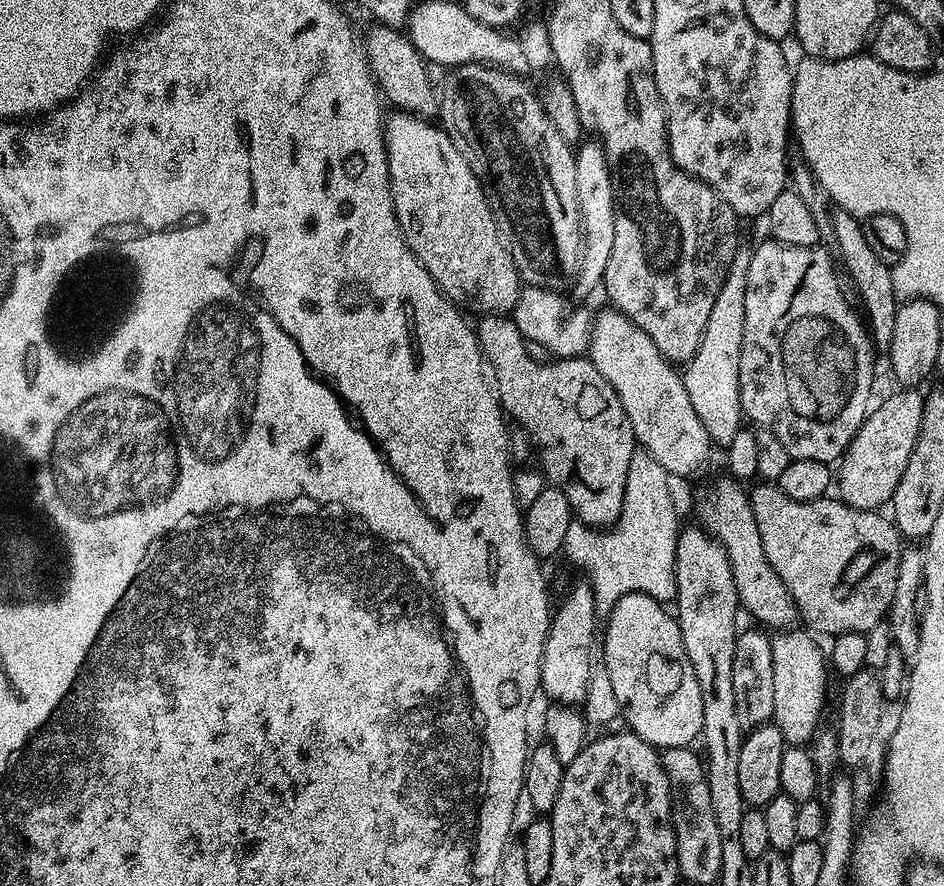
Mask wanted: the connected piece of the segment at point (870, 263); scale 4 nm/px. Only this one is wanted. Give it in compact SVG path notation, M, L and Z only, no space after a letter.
M839 210L833 211L831 217L836 239L834 252L838 260L840 255L839 263L842 268L844 263L844 268L848 271L857 294L860 295L859 307L866 317L873 345L880 350L887 349L890 338L894 338L894 318L898 307L891 267L886 262L882 262L882 258L878 258L878 254L874 254L873 248L867 244L863 223L857 217Z

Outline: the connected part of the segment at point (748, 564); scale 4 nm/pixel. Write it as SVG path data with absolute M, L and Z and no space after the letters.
M735 479L720 480L713 490L712 496L704 496L700 500L700 520L705 532L712 536L726 550L726 558L730 558L730 570L734 574L734 586L740 599L741 609L753 616L757 625L768 630L788 630L797 623L798 613L794 606L794 598L786 590L782 578L774 574L774 566L766 562L766 550L762 550L762 538L758 534L758 522L754 522L754 510L747 491L743 492L741 485Z

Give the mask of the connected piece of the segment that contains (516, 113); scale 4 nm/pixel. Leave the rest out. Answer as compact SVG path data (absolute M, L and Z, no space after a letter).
M461 64L460 67L451 69L443 81L444 92L442 88L438 96L438 120L444 131L448 133L448 137L454 142L454 146L458 146L462 158L466 158L470 170L474 170L474 174L480 179L480 185L484 187L484 194L492 206L492 216L496 220L496 226L500 229L504 243L508 245L508 253L511 254L512 261L515 262L520 272L521 281L525 285L548 288L552 292L559 293L563 290L562 288L571 289L573 287L580 269L580 249L582 247L580 207L578 206L578 190L574 190L576 157L569 141L564 140L562 134L558 134L558 130L554 130L554 122L550 122L550 118L544 113L541 97L537 93L535 96L520 80L523 79L519 75L506 72L502 68L492 68L489 64Z

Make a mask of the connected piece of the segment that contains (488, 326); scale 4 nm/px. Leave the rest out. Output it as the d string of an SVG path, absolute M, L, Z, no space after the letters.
M488 314L481 320L484 321L475 325L474 331L485 361L490 365L490 376L494 381L494 391L500 407L528 431L528 436L540 455L538 464L547 483L566 494L566 502L570 502L575 519L599 529L615 524L622 514L626 478L638 451L636 435L630 426L630 418L626 418L626 410L622 410L618 394L610 382L598 374L591 359L578 355L557 359L554 362L556 364L539 364L528 353L529 345L512 318L504 314Z

